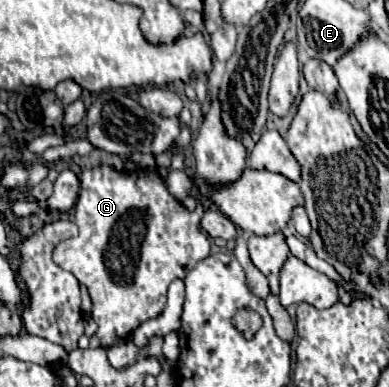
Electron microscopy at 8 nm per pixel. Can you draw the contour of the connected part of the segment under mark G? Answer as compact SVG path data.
M101 165L101 167L95 167L95 169L83 169L83 177L81 179L81 191L79 191L79 199L75 203L75 223L79 227L79 235L73 237L73 239L65 239L61 241L55 251L53 251L53 261L65 269L65 271L71 271L79 283L83 283L87 289L89 289L89 295L91 295L91 301L93 301L93 321L99 325L97 329L97 337L101 339L101 347L111 347L119 341L123 341L131 331L135 331L141 323L145 323L147 319L155 319L161 315L161 311L165 309L165 303L167 303L167 287L171 285L171 281L175 279L183 279L187 275L187 271L191 271L191 267L195 267L199 261L203 261L207 255L209 255L209 239L207 235L201 231L199 227L199 221L201 221L201 215L203 215L203 205L197 203L197 209L195 211L187 211L177 199L173 199L165 187L165 181L161 179L161 175L155 171L155 169L137 169L133 173L119 173L117 169L113 167L107 167L107 165Z

